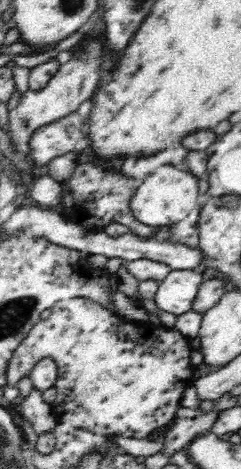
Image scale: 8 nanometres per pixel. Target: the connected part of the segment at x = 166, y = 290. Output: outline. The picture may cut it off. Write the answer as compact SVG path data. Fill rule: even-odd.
M171 270L162 279L155 295L155 302L159 309L183 315L191 311L199 287L203 283L201 270Z

